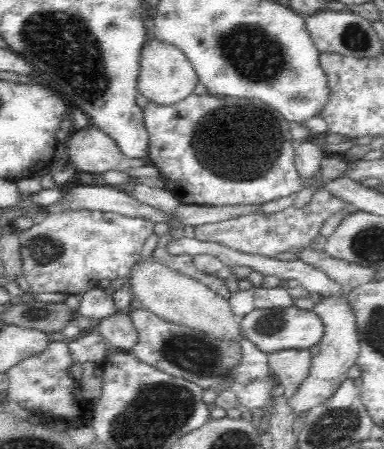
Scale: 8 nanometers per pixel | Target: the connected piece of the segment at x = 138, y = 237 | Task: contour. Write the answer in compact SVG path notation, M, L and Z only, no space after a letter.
M54 207L31 228L17 232L23 276L34 296L41 292L82 294L98 287L100 280L126 278L140 259L144 242L154 234L154 225L120 213Z

